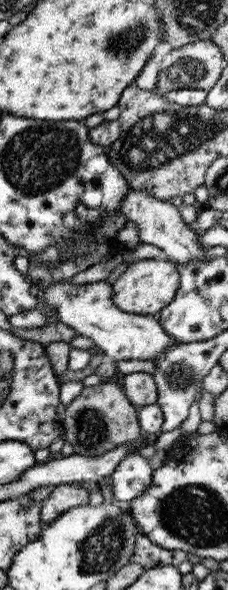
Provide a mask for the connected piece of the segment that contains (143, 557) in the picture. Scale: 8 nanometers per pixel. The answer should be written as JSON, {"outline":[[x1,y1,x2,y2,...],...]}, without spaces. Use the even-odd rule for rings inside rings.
{"outline":[[138,529,136,552,133,553,129,563,139,563,144,569,163,565,177,567,180,563,188,561,188,553,180,550,162,549,159,545,152,543,141,529]]}

